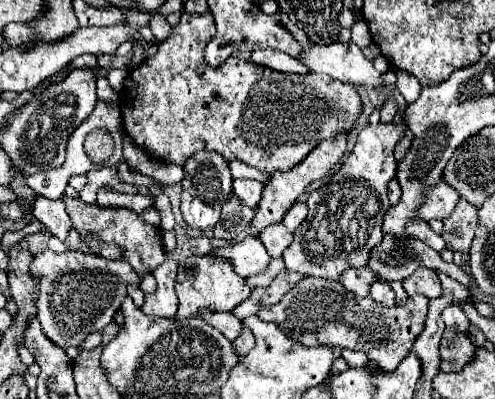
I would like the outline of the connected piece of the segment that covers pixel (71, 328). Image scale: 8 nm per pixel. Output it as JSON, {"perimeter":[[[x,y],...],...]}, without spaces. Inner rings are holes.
{"perimeter":[[[43,250],[35,256],[31,274],[37,278],[35,304],[43,334],[63,350],[69,346],[81,346],[91,332],[101,332],[121,308],[121,302],[127,296],[127,284],[141,284],[141,276],[133,272],[129,262],[113,262],[79,250],[67,250],[63,254]]]}

